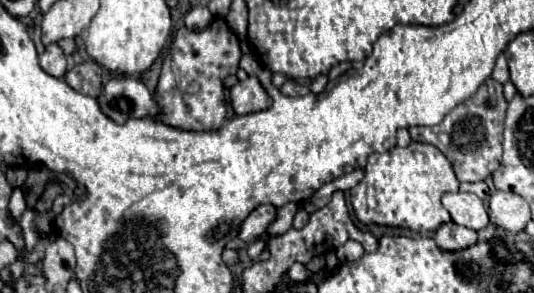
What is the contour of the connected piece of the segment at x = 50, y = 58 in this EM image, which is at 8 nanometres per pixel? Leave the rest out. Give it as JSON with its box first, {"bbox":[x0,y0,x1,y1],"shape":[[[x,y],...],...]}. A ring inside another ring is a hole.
{"bbox":[40,44,66,78],"shape":[[[48,44],[46,50],[40,54],[40,66],[50,76],[62,78],[66,74],[66,56],[58,44]]]}

